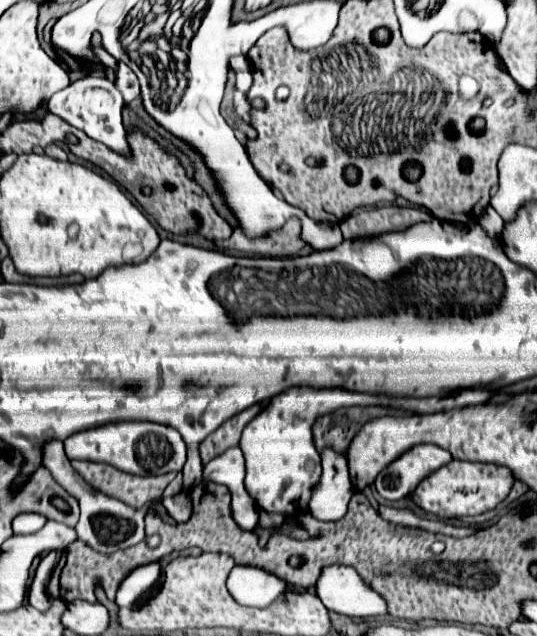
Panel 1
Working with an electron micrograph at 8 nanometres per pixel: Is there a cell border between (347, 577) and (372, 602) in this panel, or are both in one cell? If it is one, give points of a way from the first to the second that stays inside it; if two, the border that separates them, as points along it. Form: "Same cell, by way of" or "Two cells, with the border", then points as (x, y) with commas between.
Same cell, by way of (358, 591)

